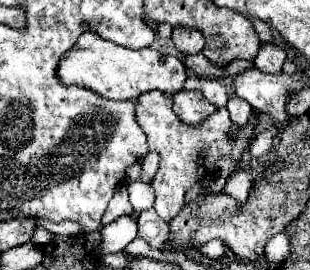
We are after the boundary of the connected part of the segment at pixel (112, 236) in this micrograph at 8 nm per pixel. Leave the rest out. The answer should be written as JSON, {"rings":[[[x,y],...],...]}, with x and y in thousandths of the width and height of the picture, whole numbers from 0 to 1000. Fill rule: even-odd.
{"rings":[[[387,800],[368,822],[342,830],[323,844],[323,941],[361,941],[361,933],[394,933],[439,867],[439,822],[419,800]]]}

